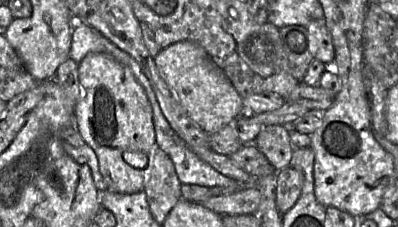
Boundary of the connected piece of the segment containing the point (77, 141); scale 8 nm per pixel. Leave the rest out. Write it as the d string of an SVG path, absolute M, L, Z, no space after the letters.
M76 116L72 126L65 126L58 130L58 139L67 156L79 164L86 164L91 170L94 184L99 192L107 189L101 172L98 159L93 149L83 140L77 128Z

